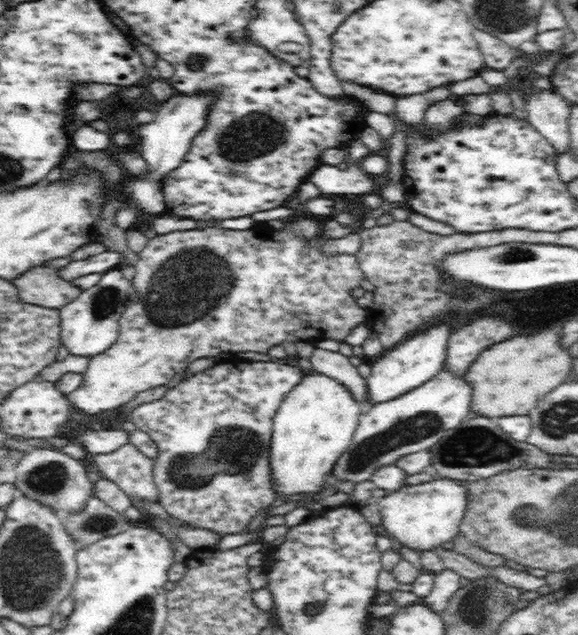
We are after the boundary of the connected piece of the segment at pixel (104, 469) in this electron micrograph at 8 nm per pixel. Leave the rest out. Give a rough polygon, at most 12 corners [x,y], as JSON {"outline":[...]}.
{"outline":[[128,442],[96,454],[114,481],[144,517],[159,501],[152,459]]}

